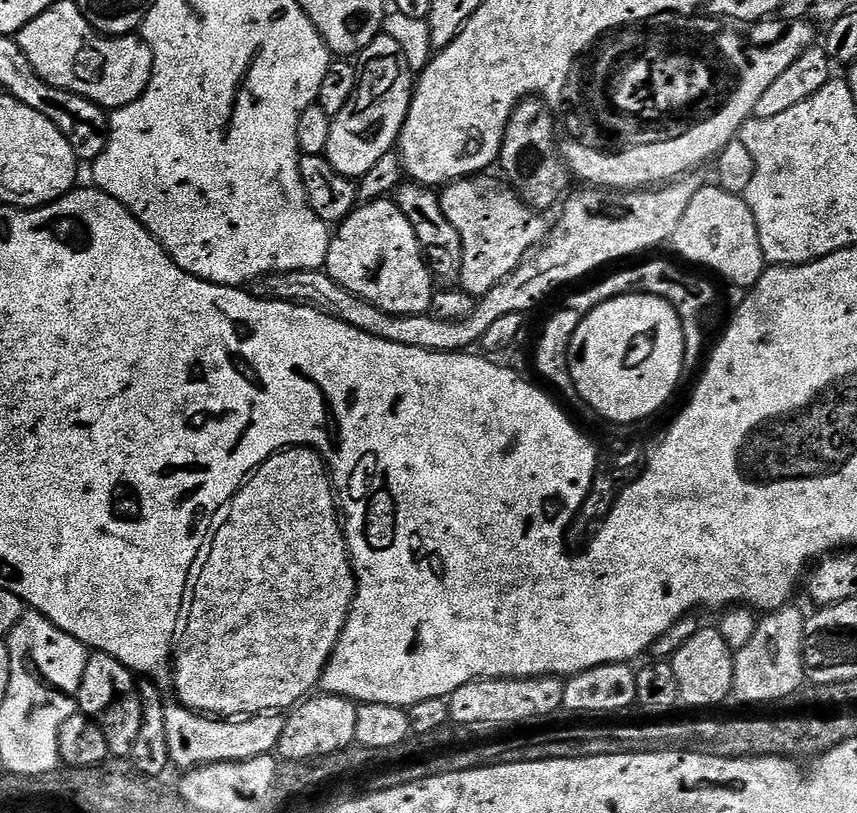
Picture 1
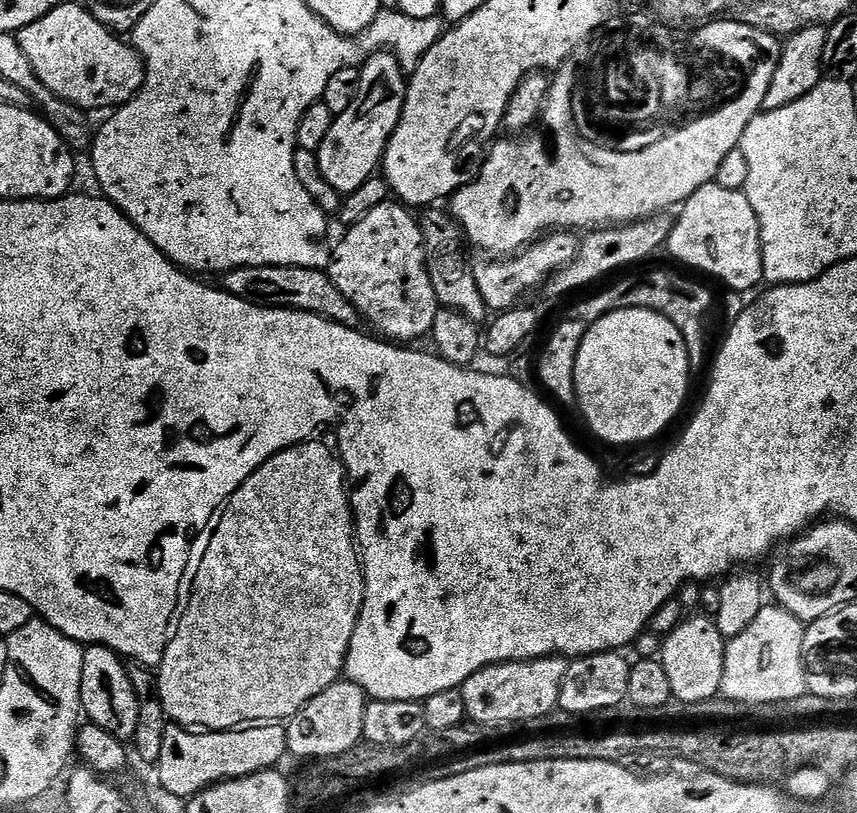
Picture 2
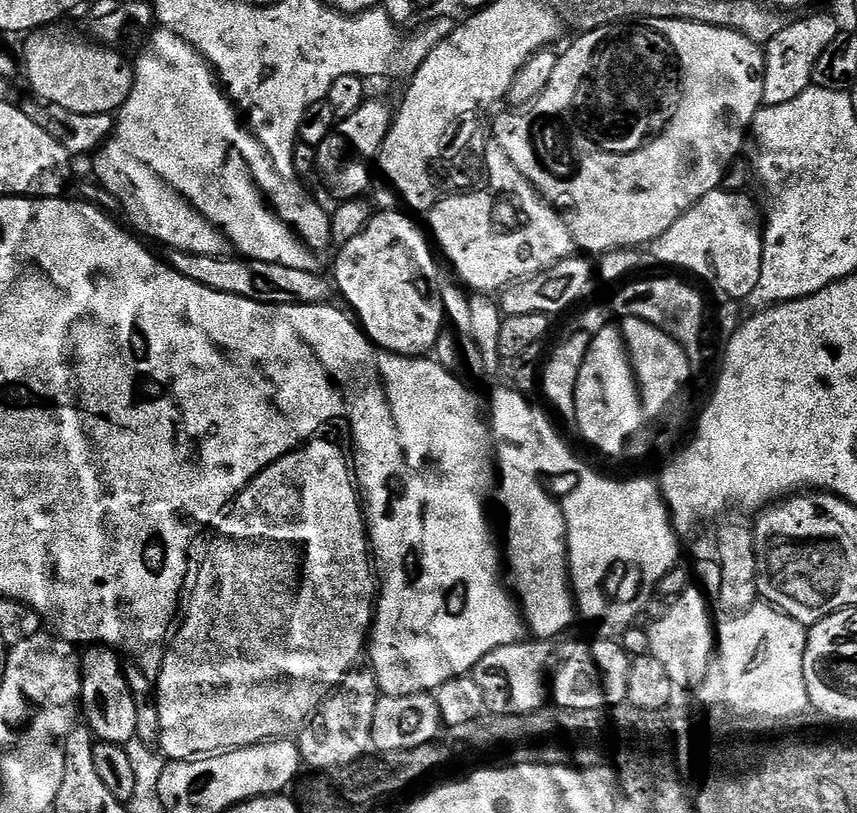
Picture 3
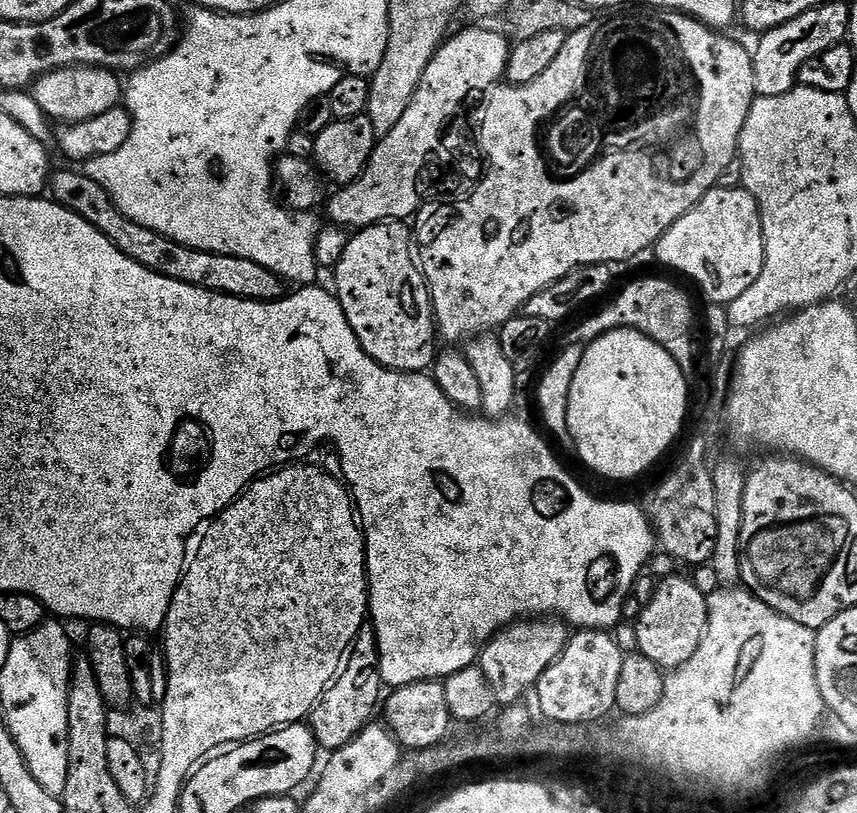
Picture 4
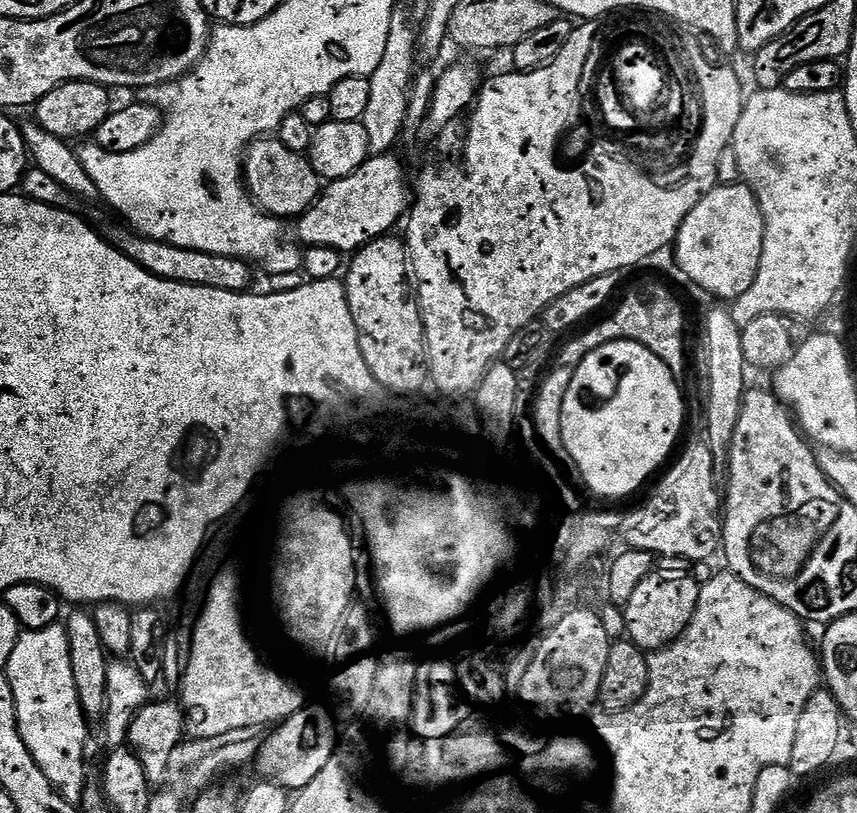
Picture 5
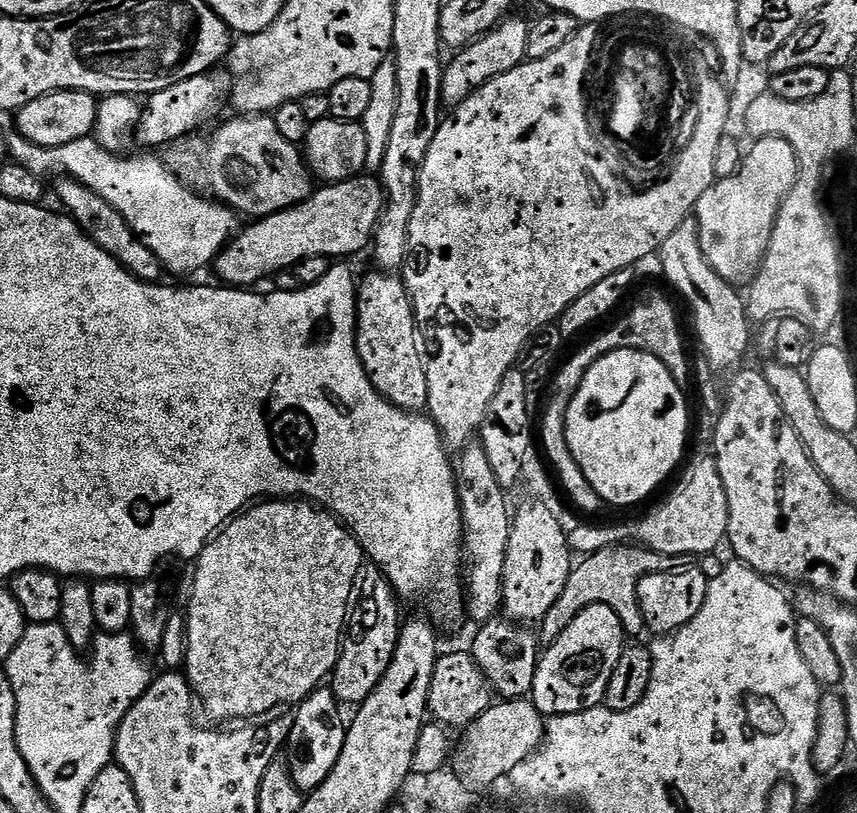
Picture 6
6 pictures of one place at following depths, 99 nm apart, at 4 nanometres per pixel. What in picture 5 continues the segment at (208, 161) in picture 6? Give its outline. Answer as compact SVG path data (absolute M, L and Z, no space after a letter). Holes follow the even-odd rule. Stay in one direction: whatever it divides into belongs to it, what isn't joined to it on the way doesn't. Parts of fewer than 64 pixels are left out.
M257 138L248 145L244 154L244 182L248 195L260 211L281 218L298 218L322 191L320 175L307 155L282 146L282 142L275 138Z

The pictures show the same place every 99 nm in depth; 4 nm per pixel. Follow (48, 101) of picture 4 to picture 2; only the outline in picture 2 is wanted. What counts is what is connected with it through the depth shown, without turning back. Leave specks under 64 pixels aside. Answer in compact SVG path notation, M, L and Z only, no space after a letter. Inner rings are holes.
M65 2L62 6L50 10L50 14L38 18L38 22L30 22L30 26L23 28L18 39L26 58L30 58L30 66L37 78L58 98L70 100L82 109L115 110L128 100L133 100L144 85L144 59L140 53L127 39L121 38L106 26L102 26L102 22L95 20L83 3Z

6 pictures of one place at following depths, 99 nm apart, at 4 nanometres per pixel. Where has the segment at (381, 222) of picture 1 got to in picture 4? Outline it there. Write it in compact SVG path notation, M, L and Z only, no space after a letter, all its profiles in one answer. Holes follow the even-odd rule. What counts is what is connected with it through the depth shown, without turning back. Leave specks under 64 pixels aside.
M387 220L385 224L359 229L349 239L346 250L342 250L342 262L338 262L334 276L334 298L346 314L346 322L350 330L354 330L364 355L369 356L373 364L380 364L389 372L427 373L438 355L438 329L428 281L414 255L413 229L399 220Z

